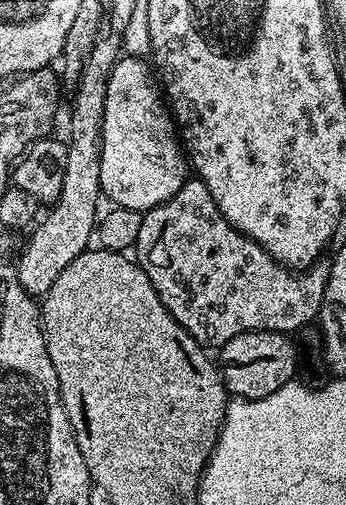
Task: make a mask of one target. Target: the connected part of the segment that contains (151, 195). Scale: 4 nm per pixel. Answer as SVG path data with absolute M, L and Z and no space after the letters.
M122 56L107 79L99 179L102 194L108 200L110 197L114 206L138 211L148 211L171 199L187 179L187 154L148 60Z

